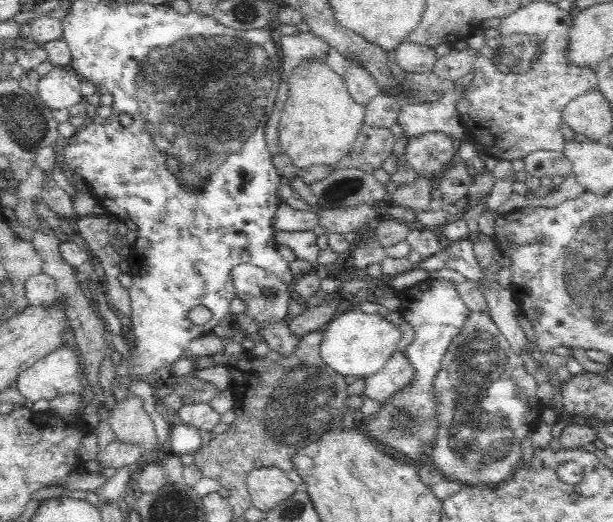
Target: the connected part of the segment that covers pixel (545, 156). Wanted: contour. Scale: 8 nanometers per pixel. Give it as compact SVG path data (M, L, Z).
M537 149L523 157L526 174L535 176L536 180L542 176L555 178L572 174L572 162L564 151L552 149Z

